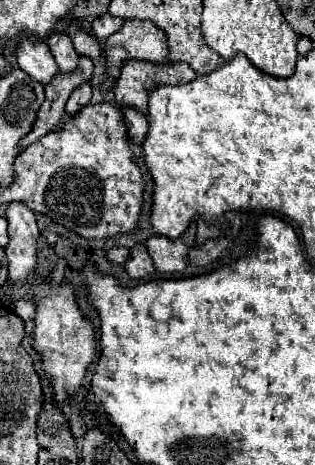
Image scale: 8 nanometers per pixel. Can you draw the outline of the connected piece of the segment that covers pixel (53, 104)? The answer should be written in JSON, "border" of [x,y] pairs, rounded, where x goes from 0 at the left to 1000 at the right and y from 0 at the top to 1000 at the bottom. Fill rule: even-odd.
{"border":[[[257,123],[251,127],[251,140],[238,153],[225,157],[181,157],[175,170],[143,187],[143,217],[137,226],[124,230],[124,243],[117,243],[117,260],[98,277],[98,286],[86,295],[67,299],[67,320],[79,320],[86,312],[111,308],[117,299],[130,299],[143,286],[156,286],[181,265],[187,256],[200,252],[200,239],[206,239],[206,222],[219,213],[219,204],[232,200],[232,191],[244,191],[257,178],[270,174],[289,174],[289,161],[295,161],[295,131],[283,123]],[[263,144],[270,144],[270,170],[263,170]]]}

